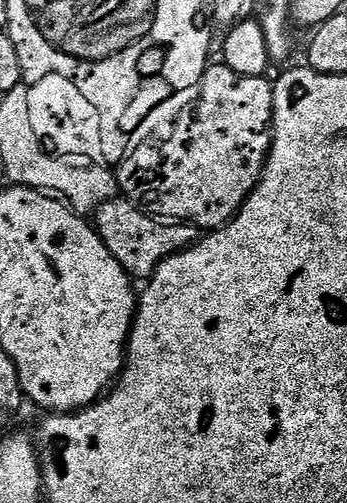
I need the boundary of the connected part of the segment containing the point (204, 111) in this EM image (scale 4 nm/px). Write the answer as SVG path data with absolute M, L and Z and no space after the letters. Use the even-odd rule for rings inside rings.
M224 63L217 64L211 64L203 75L204 92L198 117L182 121L178 137L166 149L142 149L142 153L134 153L118 177L121 196L143 213L174 223L196 225L202 231L220 229L234 218L262 175L263 151L269 150L272 140L271 130L262 129L261 115L234 110L234 101L250 109L254 97L258 97L258 105L266 115L273 114L273 84L266 77L236 75ZM186 141L194 141L190 153L186 153ZM217 145L226 145L222 157L214 150Z

